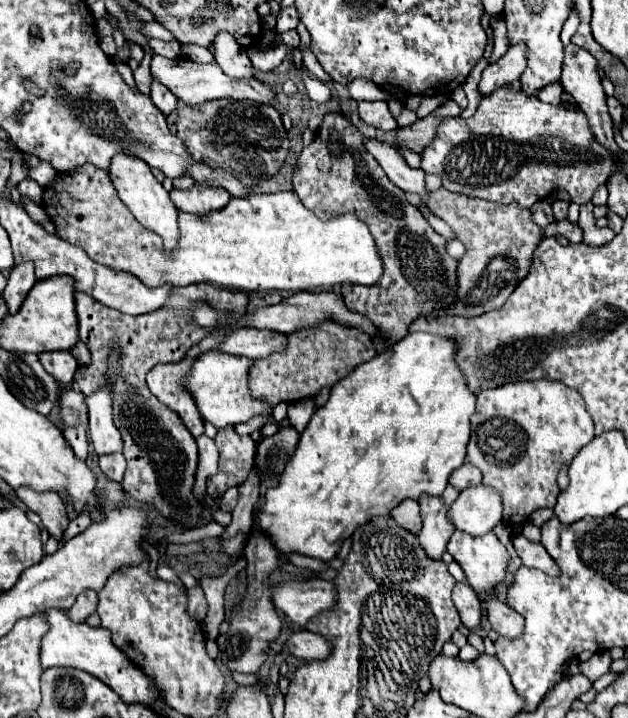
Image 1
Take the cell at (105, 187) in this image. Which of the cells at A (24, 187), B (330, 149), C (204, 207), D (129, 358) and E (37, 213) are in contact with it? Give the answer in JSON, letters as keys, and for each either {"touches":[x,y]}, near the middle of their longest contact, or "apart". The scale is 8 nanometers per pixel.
{"A":{"touches":[43,196]},"B":{"touches":[368,230]},"C":{"touches":[208,213]},"D":{"touches":[212,284]},"E":{"touches":[45,211]}}

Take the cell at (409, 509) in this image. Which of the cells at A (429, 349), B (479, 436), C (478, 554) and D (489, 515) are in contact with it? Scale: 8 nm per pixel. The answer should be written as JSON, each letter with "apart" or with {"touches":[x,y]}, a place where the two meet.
{"A":{"touches":[402,501]},"B":"apart","C":"apart","D":"apart"}

